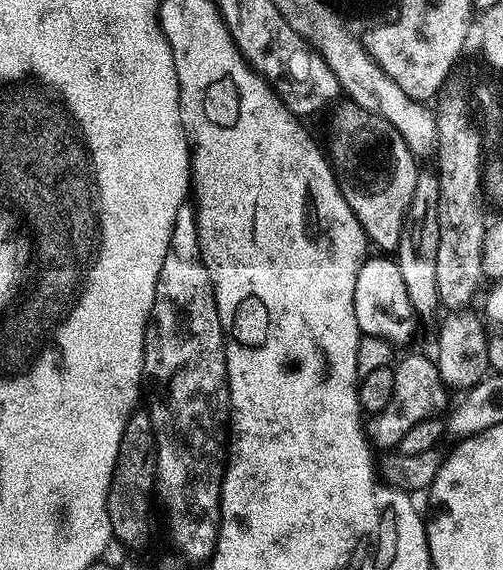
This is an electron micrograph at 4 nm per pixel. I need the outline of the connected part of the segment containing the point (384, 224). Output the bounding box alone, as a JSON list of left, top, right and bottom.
[335,106,419,254]

